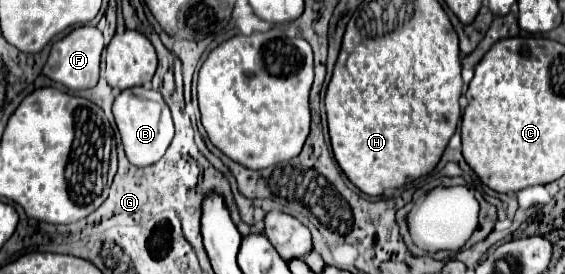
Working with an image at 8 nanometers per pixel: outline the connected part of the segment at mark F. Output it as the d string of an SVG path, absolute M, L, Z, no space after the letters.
M91 26L75 28L71 34L67 34L65 38L53 44L51 54L43 66L43 74L49 76L53 82L63 84L69 90L93 88L99 80L99 58L101 58L103 46L105 46L103 36L97 28L91 28Z

